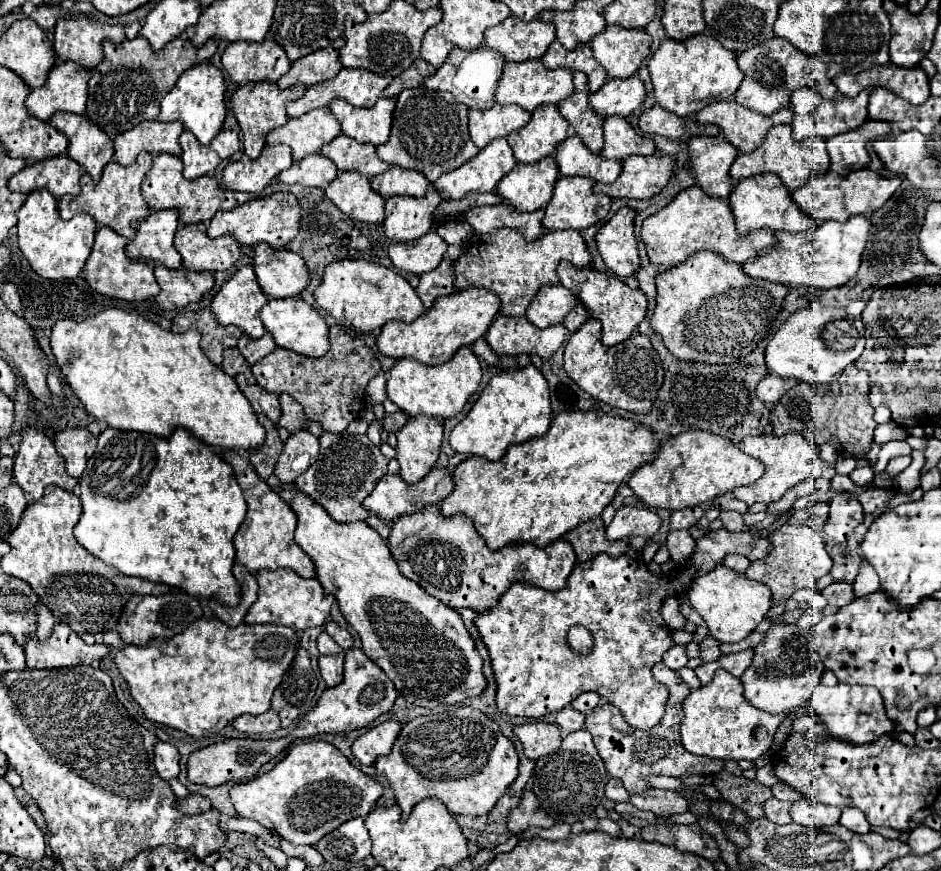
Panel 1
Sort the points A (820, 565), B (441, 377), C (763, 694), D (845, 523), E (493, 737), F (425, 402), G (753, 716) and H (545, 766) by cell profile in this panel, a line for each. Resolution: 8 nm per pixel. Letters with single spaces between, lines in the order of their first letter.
A
B F
C
D
E
G
H

